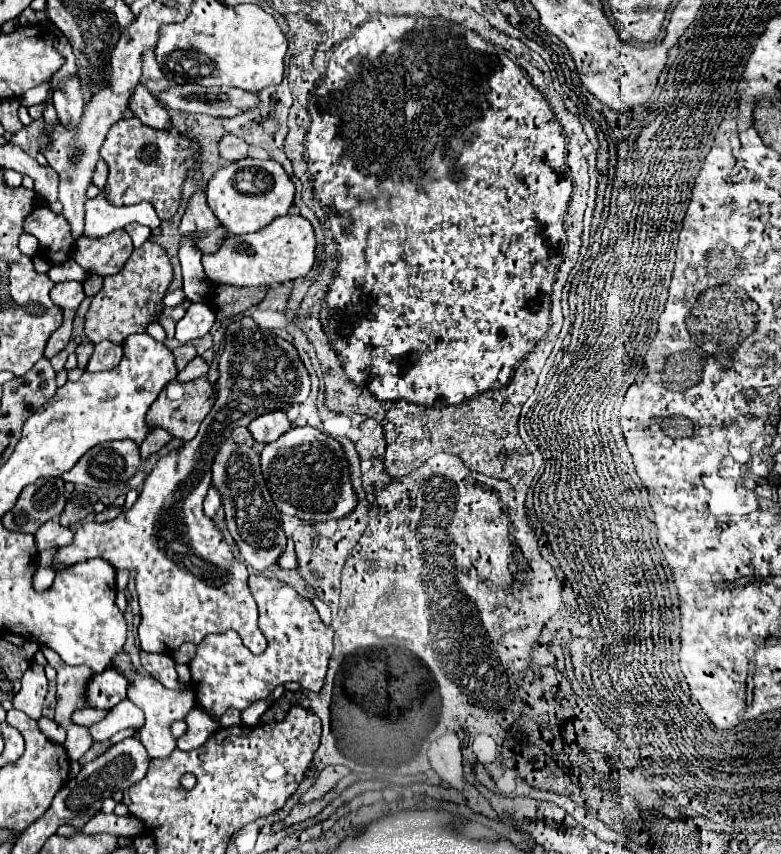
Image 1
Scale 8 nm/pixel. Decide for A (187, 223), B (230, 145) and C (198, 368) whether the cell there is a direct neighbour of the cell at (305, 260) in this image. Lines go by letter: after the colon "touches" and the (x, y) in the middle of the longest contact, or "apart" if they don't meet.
A: touches (219, 247)
B: apart
C: apart

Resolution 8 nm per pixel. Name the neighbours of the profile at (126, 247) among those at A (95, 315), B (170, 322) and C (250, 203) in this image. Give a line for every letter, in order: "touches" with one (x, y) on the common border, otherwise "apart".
A: touches (123, 266)
B: apart
C: apart

